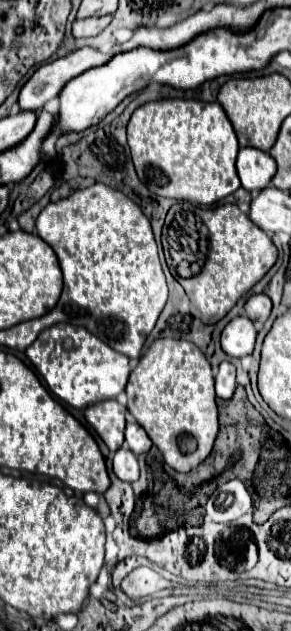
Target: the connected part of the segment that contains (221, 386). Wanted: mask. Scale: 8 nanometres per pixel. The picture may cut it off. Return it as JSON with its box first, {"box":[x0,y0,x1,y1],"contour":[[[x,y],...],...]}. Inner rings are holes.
{"box":[216,361,236,399],"contour":[[[222,361],[216,375],[216,395],[220,399],[230,399],[236,389],[236,367],[230,361]]]}

